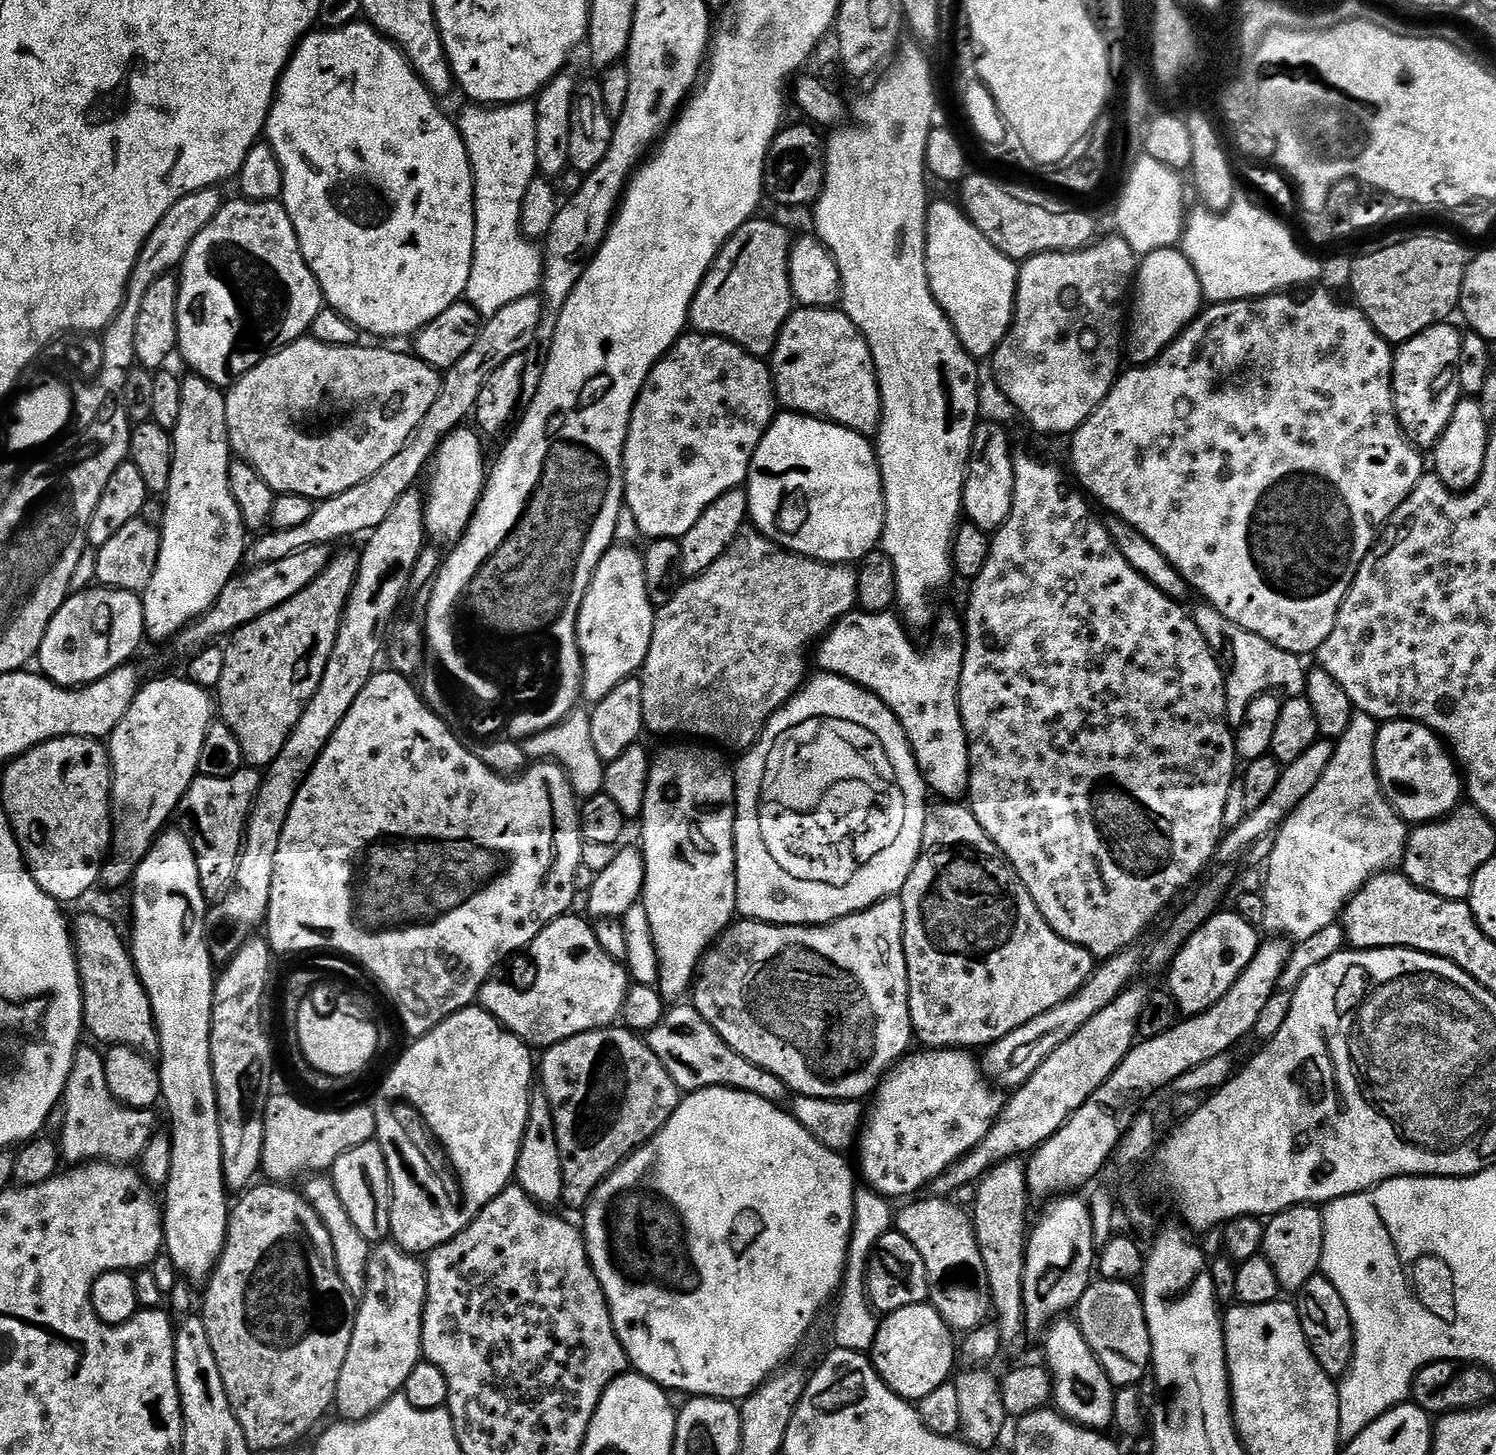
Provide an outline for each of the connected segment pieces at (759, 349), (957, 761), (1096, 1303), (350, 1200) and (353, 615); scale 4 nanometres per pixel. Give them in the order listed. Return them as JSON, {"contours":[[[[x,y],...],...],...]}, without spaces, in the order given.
{"contours":[[[[760,219],[748,220],[724,243],[724,248],[716,255],[712,268],[704,275],[700,289],[692,300],[690,324],[697,333],[721,336],[723,340],[729,340],[752,356],[768,358],[772,355],[785,322],[794,311],[792,287],[788,277],[788,255],[792,252],[794,240],[793,237],[788,237],[788,232],[782,225],[775,224],[772,220]]],[[[853,610],[849,612],[847,616],[843,616],[843,618],[828,632],[828,635],[823,637],[823,639],[815,645],[814,653],[816,652],[816,664],[820,667],[817,669],[824,674],[843,676],[849,684],[859,684],[861,688],[866,689],[867,692],[878,697],[879,700],[896,715],[898,722],[904,728],[908,744],[911,746],[912,753],[916,759],[916,765],[920,767],[920,774],[924,777],[927,791],[932,794],[937,792],[937,794],[940,795],[937,797],[943,798],[948,802],[959,801],[968,791],[968,735],[966,734],[964,723],[960,717],[960,679],[962,678],[962,666],[964,665],[964,641],[966,639],[964,625],[959,615],[944,616],[941,620],[939,617],[934,624],[934,633],[936,632],[936,637],[933,638],[932,645],[930,645],[924,653],[920,653],[919,650],[912,645],[913,637],[906,631],[905,625],[901,623],[895,615],[893,615],[894,617],[892,617],[892,615],[893,613],[891,611],[862,612]]],[[[1113,1280],[1093,1281],[1076,1303],[1074,1319],[1115,1389],[1135,1387],[1144,1376],[1147,1377],[1151,1367],[1152,1339],[1143,1301],[1135,1285]]],[[[369,1142],[349,1148],[332,1163],[330,1179],[346,1214],[349,1215],[350,1222],[354,1224],[354,1230],[358,1230],[358,1234],[362,1234],[362,1238],[369,1242],[383,1241],[389,1235],[390,1189],[386,1162],[379,1144]]],[[[413,490],[402,494],[402,498],[394,502],[394,510],[390,510],[390,515],[382,521],[382,526],[373,528],[363,541],[364,552],[359,553],[356,581],[348,595],[342,622],[338,626],[338,638],[334,642],[334,650],[330,650],[330,660],[326,662],[322,680],[318,682],[306,710],[302,710],[302,718],[298,718],[286,746],[282,746],[278,758],[268,765],[248,812],[236,872],[242,872],[242,866],[246,866],[248,874],[264,876],[266,894],[270,894],[274,854],[296,792],[304,783],[308,769],[330,742],[334,730],[338,730],[342,718],[346,718],[350,706],[354,706],[354,698],[362,694],[366,682],[377,671],[376,659],[380,660],[382,656],[382,641],[390,624],[388,619],[395,614],[404,590],[409,588],[412,571],[416,569],[418,558],[426,547],[425,497],[418,493]]]]}

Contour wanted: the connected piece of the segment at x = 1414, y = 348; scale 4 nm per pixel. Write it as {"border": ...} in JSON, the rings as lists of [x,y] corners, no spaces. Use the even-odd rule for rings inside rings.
{"border":[[[1441,322],[1422,330],[1414,338],[1399,345],[1392,357],[1392,393],[1396,417],[1404,435],[1417,449],[1435,449],[1442,438],[1458,402],[1462,399],[1459,382],[1459,360],[1464,337],[1452,322]]]}

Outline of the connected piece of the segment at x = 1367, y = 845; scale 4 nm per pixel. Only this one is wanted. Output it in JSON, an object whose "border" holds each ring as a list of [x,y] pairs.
{"border":[[[1359,710],[1353,711],[1350,718],[1350,726],[1346,726],[1346,734],[1342,734],[1340,739],[1335,741],[1334,751],[1330,758],[1330,766],[1326,766],[1326,774],[1322,774],[1322,778],[1318,778],[1318,786],[1314,786],[1314,790],[1310,790],[1310,794],[1306,794],[1306,798],[1302,803],[1288,815],[1288,819],[1280,825],[1275,833],[1273,842],[1273,850],[1266,861],[1266,875],[1264,877],[1264,888],[1262,900],[1264,900],[1264,928],[1276,938],[1287,938],[1292,942],[1301,942],[1314,936],[1320,930],[1335,925],[1341,919],[1344,907],[1348,905],[1348,901],[1355,896],[1356,891],[1373,876],[1380,872],[1386,872],[1395,869],[1397,865],[1403,861],[1404,847],[1408,845],[1409,825],[1396,815],[1395,810],[1388,805],[1383,792],[1380,791],[1380,783],[1376,777],[1376,734],[1378,731],[1378,722],[1372,716],[1368,716],[1365,712]]]}

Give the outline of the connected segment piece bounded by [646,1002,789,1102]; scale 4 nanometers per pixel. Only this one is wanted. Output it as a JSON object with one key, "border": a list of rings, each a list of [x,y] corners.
{"border":[[[680,1002],[669,1008],[672,1009],[669,1012],[665,1011],[657,1024],[646,1033],[646,1043],[648,1049],[658,1058],[658,1062],[662,1062],[666,1074],[670,1074],[672,1081],[680,1087],[681,1093],[697,1092],[703,1088],[736,1088],[740,1092],[758,1094],[773,1102],[783,1101],[783,1096],[789,1095],[788,1088],[777,1076],[754,1066],[754,1062],[742,1058],[742,1054],[734,1051],[713,1030],[706,1022],[706,1018],[702,1018],[702,1014],[698,1014],[698,1010],[693,1008],[691,1003]]]}

